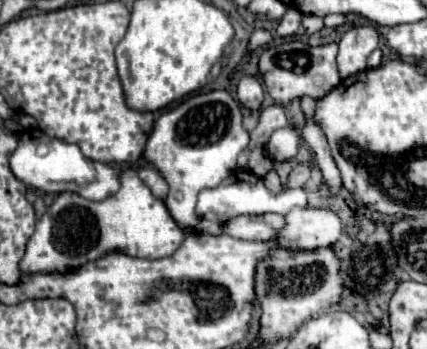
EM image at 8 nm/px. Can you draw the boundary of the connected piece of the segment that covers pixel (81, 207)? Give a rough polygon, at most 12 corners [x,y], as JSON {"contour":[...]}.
{"contour":[[124,168],[102,202],[56,196],[22,274],[68,274],[108,252],[164,258],[184,240]]}

